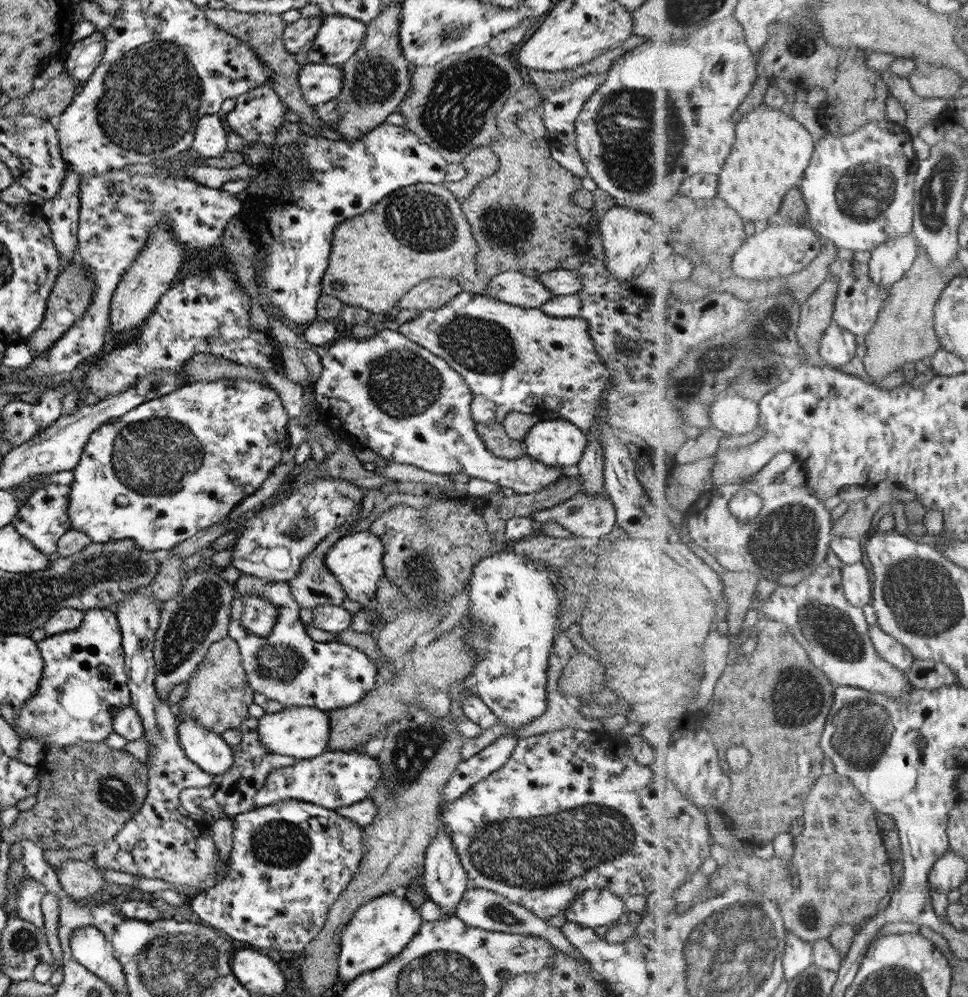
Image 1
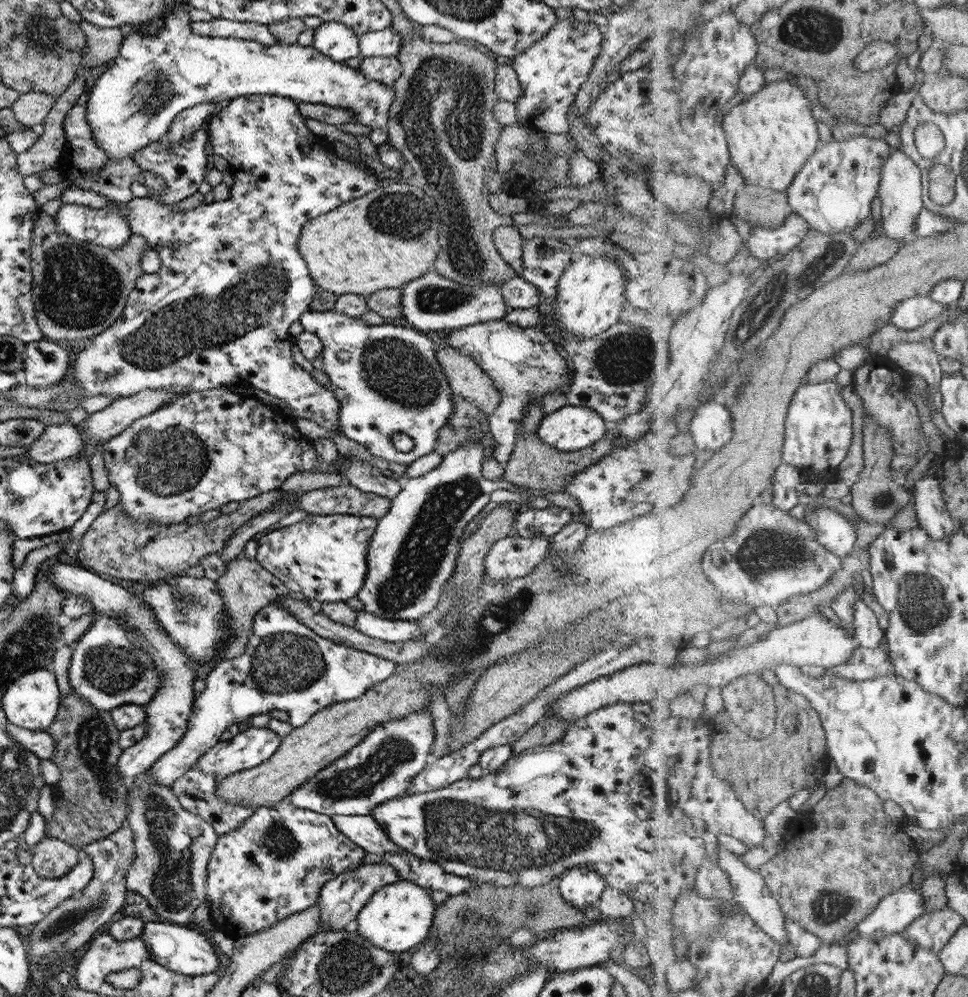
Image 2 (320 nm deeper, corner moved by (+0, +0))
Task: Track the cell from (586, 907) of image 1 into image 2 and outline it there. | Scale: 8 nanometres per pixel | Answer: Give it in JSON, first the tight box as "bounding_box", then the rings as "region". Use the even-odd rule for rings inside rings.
{"bounding_box":[557,865,606,912],"region":[[[583,865],[569,867],[565,872],[562,872],[557,879],[558,892],[561,898],[563,898],[567,904],[575,906],[575,908],[581,912],[588,906],[596,905],[601,892],[606,888],[605,881],[597,871],[588,869]]]}

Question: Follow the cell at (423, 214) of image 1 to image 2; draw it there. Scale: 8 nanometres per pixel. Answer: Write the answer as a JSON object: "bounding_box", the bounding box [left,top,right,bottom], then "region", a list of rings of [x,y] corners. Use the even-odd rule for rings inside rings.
{"bounding_box":[297,182,440,297],"region":[[[391,182],[309,220],[301,227],[297,252],[304,260],[311,280],[319,288],[335,296],[358,294],[365,297],[381,289],[401,287],[432,270],[440,249],[437,238],[440,218],[433,200],[418,186]]]}

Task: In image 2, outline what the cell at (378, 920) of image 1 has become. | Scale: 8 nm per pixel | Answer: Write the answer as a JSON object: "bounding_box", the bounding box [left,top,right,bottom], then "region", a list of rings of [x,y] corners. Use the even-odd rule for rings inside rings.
{"bounding_box":[356,879,434,954],"region":[[[400,879],[373,893],[356,918],[356,932],[361,938],[386,950],[385,952],[399,954],[427,937],[434,918],[434,906],[427,889],[419,888],[417,883]]]}

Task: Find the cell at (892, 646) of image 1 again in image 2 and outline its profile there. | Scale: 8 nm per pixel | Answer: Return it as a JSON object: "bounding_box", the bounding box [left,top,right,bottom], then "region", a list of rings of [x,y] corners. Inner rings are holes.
{"bounding_box":[853,597,886,649],"region":[[[865,597],[857,599],[854,602],[853,608],[853,627],[859,636],[859,645],[872,649],[877,648],[881,644],[881,640],[886,637],[886,631],[881,628],[879,618],[867,606]]]}

